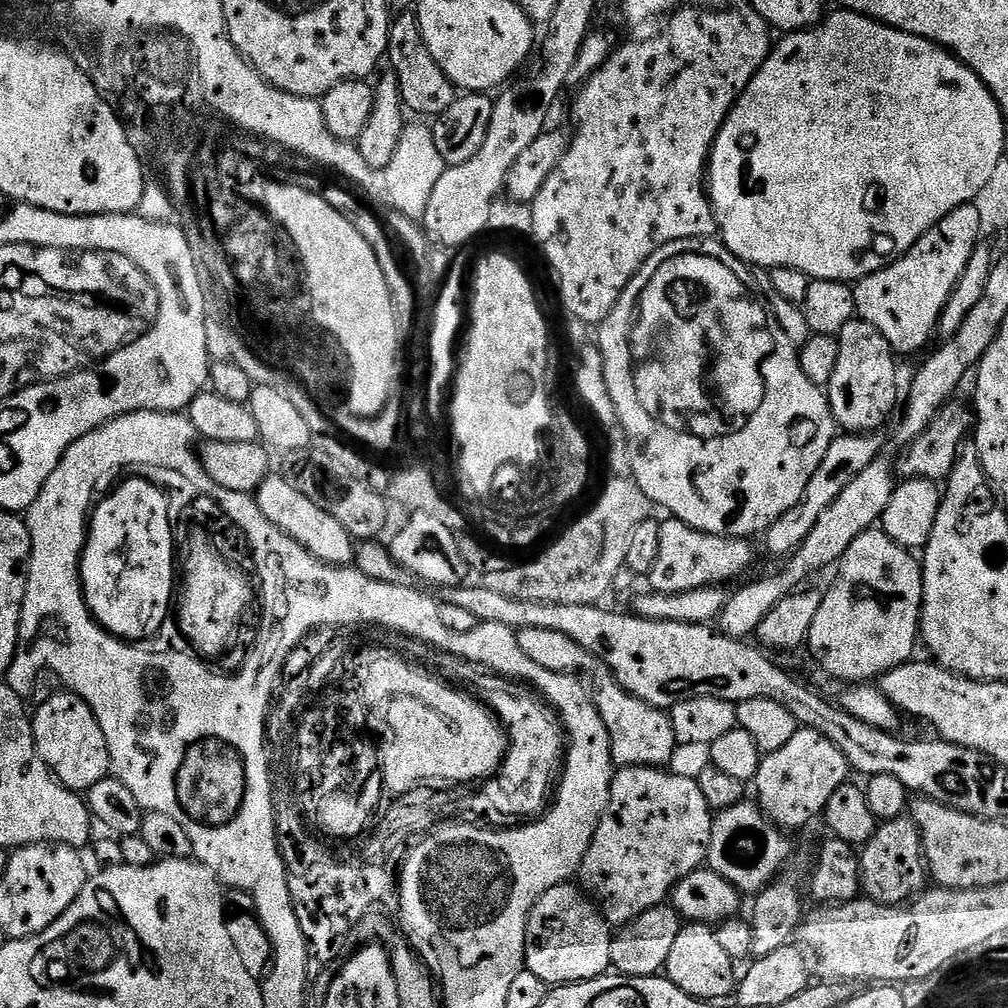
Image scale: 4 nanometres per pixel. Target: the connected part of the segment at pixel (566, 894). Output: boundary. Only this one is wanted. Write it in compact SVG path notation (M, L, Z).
M575 883L559 884L537 898L528 915L525 969L538 974L538 978L550 986L593 980L612 968L613 935L613 929L599 908Z

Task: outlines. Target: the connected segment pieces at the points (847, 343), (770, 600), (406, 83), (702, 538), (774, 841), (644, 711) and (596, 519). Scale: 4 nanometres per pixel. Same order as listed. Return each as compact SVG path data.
M859 318L846 322L838 339L838 366L834 366L834 378L826 385L832 417L845 433L875 433L876 427L896 408L897 353L870 322Z
M878 458L870 466L866 466L866 470L862 470L862 474L858 474L858 478L854 478L854 482L850 482L850 486L846 486L846 490L842 490L842 494L834 498L834 502L830 502L830 507L822 513L822 518L818 518L814 530L810 530L808 537L797 546L796 551L785 563L789 564L781 572L776 572L773 576L764 576L753 584L741 583L741 588L729 595L724 611L720 613L719 631L735 640L747 641L751 632L752 635L759 633L762 618L766 618L766 614L770 614L770 610L774 610L774 606L778 606L782 598L807 585L804 583L815 572L820 572L831 564L832 567L839 565L846 550L850 550L850 542L869 531L875 525L872 523L875 520L877 523L883 517L886 506L890 506L892 492L897 485L897 481L892 480L892 472L894 476L893 465L891 468L884 458Z
M404 10L392 21L392 28L388 31L387 63L390 70L398 78L400 86L400 99L409 113L417 112L417 117L435 118L441 116L455 102L458 95L456 85L446 78L442 66L434 62L434 54L426 50L426 42L422 38L420 24L416 20L415 11Z
M675 518L665 519L660 525L658 534L658 558L654 558L654 566L646 577L650 582L651 591L661 592L669 596L670 594L682 594L690 590L699 588L715 588L717 586L731 585L731 580L739 581L744 571L752 564L752 548L747 539L738 536L719 536L718 534L706 534L700 532L690 525L684 524Z
M741 802L715 813L710 830L707 867L730 882L742 894L757 894L785 870L792 844L785 833L764 814L759 803Z
M522 628L516 632L516 637L518 638L518 646L522 646L522 654L526 654L526 658L530 658L533 662L538 662L538 666L546 666L546 670L554 670L555 672L567 672L569 674L581 674L580 672L585 672L586 675L592 679L592 684L590 683L590 695L592 701L596 703L596 708L600 711L600 717L602 722L606 722L606 730L610 734L610 742L612 743L612 762L617 769L622 768L659 768L661 766L667 765L667 760L671 758L672 755L678 751L678 745L676 743L676 735L674 734L674 726L672 725L672 717L669 715L665 709L655 708L650 706L646 702L642 702L637 696L632 695L621 686L618 681L616 681L615 676L608 667L606 667L602 661L597 660L594 654L590 654L582 646L578 646L578 642L574 642L574 638L566 638L566 634L558 634L558 630L534 630L533 628Z
M612 478L605 486L600 501L585 514L581 520L576 520L537 560L529 564L513 563L506 570L498 570L498 574L486 574L482 583L486 590L494 590L498 594L506 594L506 598L518 598L526 602L558 602L570 606L583 604L599 605L600 600L609 591L613 591L616 575L625 571L626 550L630 550L630 538L634 530L653 515L654 505L646 498L646 494L631 478Z

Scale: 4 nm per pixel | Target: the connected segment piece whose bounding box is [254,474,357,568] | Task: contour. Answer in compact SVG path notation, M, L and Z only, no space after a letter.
M270 474L264 479L254 493L254 499L258 510L278 526L278 530L285 532L290 538L294 538L304 547L311 556L318 558L324 564L332 564L336 568L351 565L356 558L357 545L352 539L352 535L334 518L331 514L326 514L322 506L317 506L315 502L310 502L306 494L301 494L299 490L294 490L290 482L282 474Z

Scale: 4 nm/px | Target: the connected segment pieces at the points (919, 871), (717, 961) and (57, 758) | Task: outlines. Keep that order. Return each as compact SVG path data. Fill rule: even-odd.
M911 818L885 820L877 827L876 833L863 845L860 857L860 883L862 892L877 904L900 906L925 891L926 861L920 831Z
M685 923L680 929L678 939L670 950L670 958L666 958L664 972L668 980L678 986L686 994L696 1000L711 1002L711 1000L724 1000L733 995L738 983L737 965L726 954L726 950L718 942L716 928L707 924Z
M61 690L43 701L32 716L32 733L42 762L60 783L77 794L87 793L109 775L110 754L106 750L106 734L94 718L94 710L80 696Z

